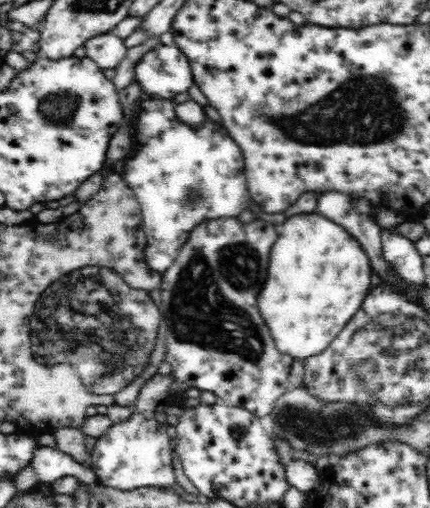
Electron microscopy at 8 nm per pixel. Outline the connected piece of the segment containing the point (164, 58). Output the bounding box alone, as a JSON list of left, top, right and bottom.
[135,44,195,99]

